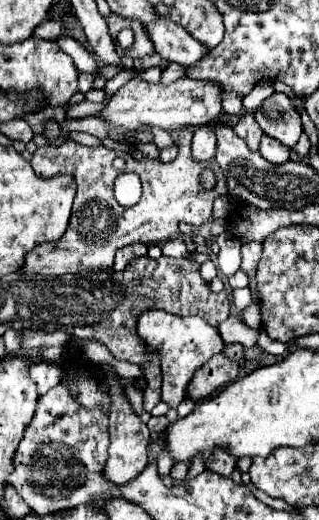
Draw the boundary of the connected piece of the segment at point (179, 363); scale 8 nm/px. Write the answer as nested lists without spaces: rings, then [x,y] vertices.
[[[147,311],[139,317],[136,331],[147,353],[159,355],[161,361],[161,401],[167,403],[171,409],[177,409],[185,401],[185,389],[191,381],[193,373],[215,353],[219,353],[225,343],[219,337],[217,327],[205,323],[201,317],[177,317],[167,311]]]

